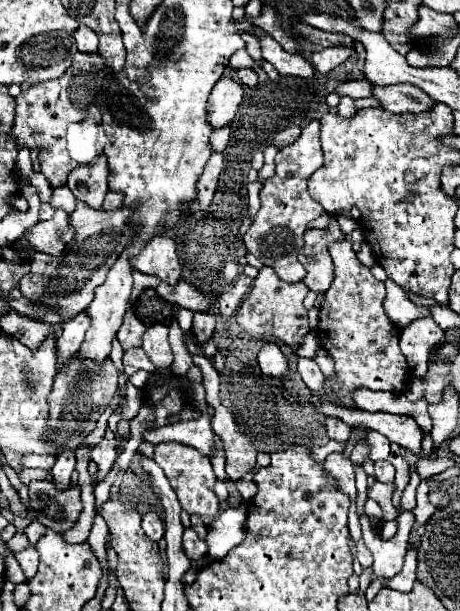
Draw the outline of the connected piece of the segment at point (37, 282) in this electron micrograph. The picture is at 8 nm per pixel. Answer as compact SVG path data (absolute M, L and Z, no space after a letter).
M78 201L76 211L70 215L70 223L76 229L74 241L70 241L60 257L50 257L40 251L32 255L32 271L22 277L24 297L58 311L66 319L82 313L90 305L94 289L106 279L110 265L114 265L114 261L118 259L118 253L126 249L126 241L130 241L130 225L126 225L128 219L130 209L120 207L116 211L96 211L90 209L86 203Z

